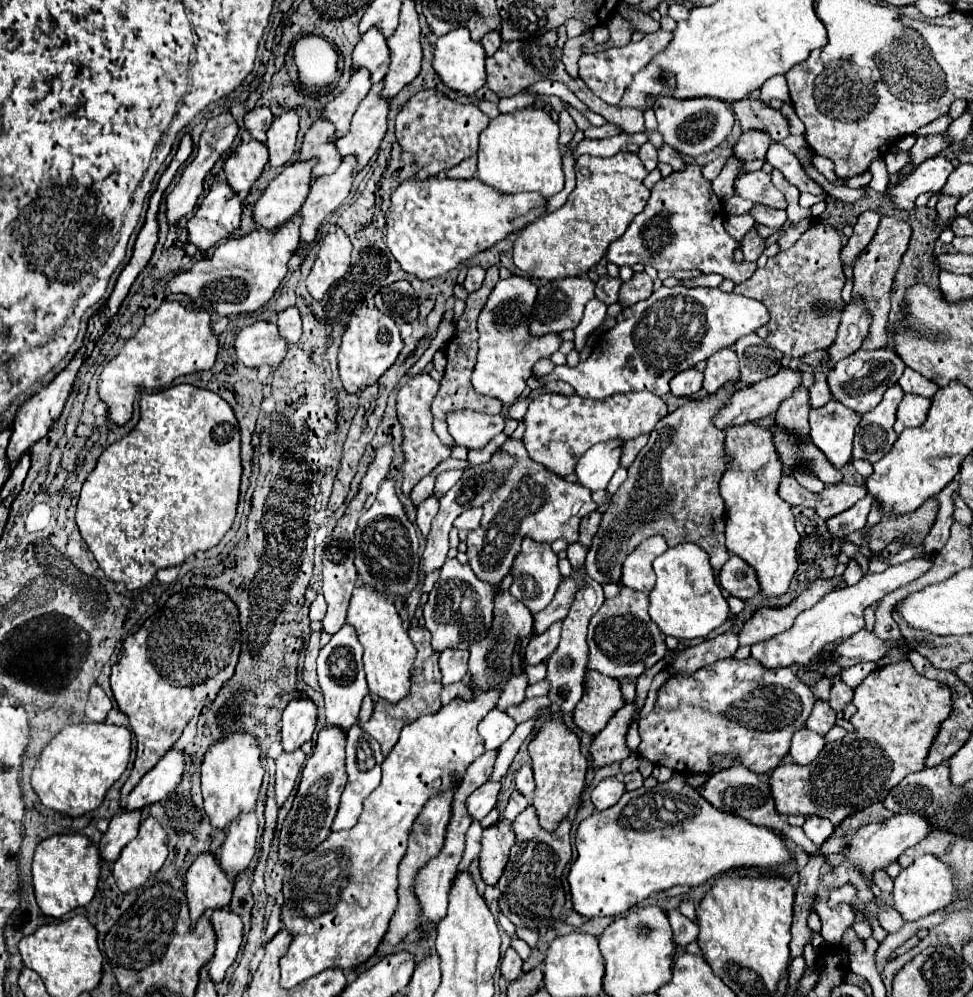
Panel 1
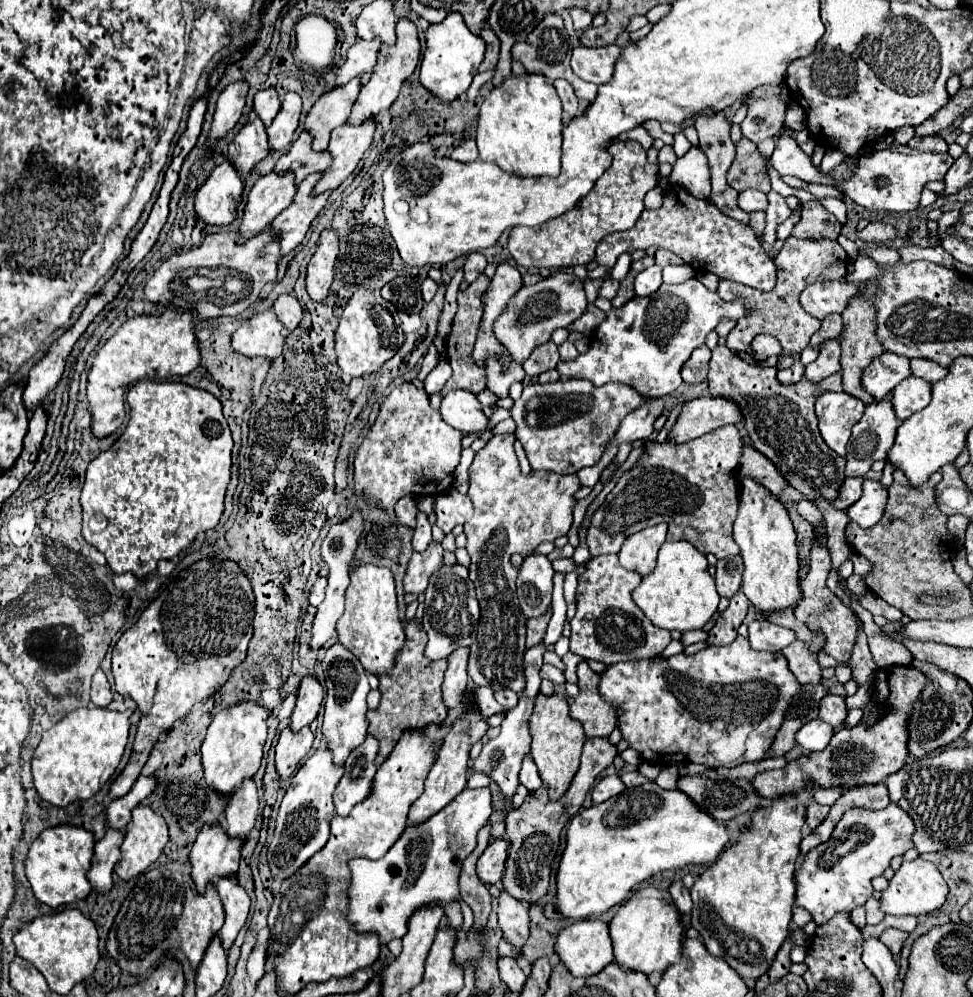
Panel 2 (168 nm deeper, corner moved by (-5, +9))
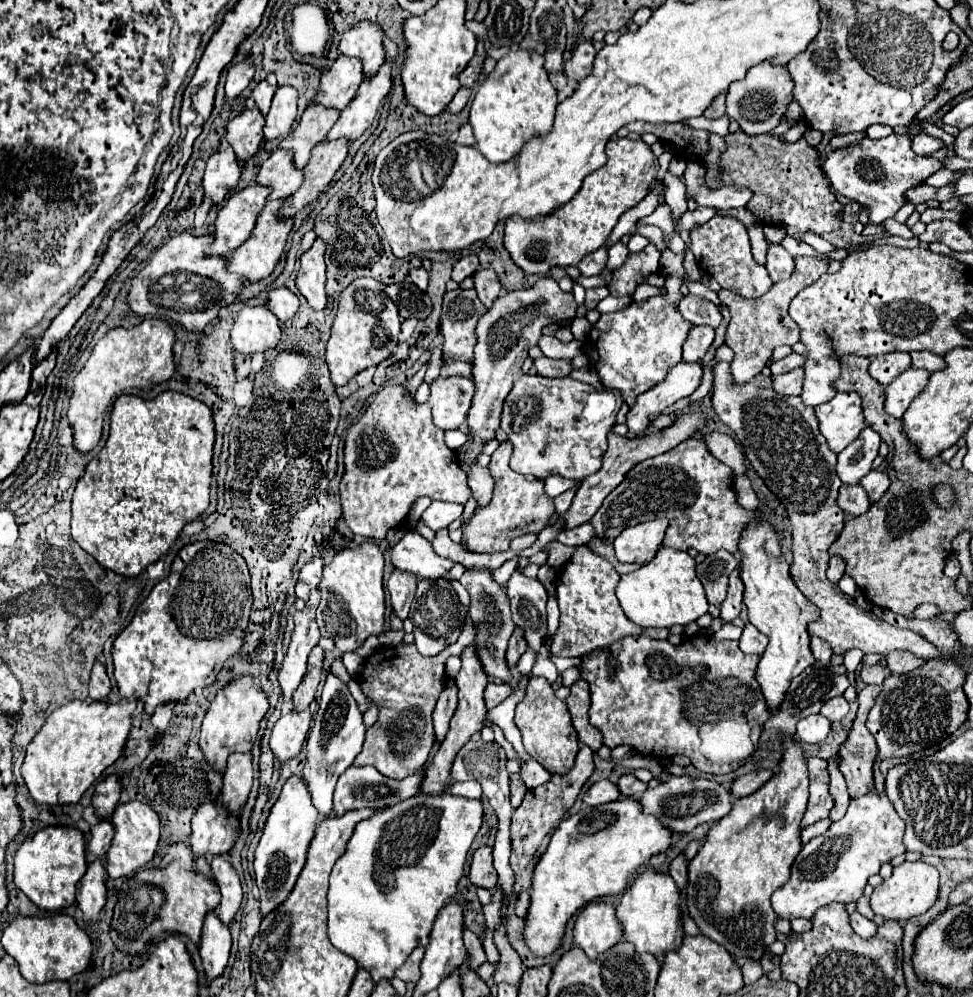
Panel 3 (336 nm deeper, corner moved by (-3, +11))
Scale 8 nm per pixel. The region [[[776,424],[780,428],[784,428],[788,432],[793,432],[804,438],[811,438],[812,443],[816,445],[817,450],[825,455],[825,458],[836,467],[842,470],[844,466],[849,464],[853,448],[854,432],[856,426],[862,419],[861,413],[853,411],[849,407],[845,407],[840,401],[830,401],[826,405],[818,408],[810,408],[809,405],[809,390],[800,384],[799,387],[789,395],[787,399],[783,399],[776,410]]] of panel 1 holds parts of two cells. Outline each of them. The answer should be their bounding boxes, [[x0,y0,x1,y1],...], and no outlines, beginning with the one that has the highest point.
[[775,384,809,438],[808,400,862,470]]

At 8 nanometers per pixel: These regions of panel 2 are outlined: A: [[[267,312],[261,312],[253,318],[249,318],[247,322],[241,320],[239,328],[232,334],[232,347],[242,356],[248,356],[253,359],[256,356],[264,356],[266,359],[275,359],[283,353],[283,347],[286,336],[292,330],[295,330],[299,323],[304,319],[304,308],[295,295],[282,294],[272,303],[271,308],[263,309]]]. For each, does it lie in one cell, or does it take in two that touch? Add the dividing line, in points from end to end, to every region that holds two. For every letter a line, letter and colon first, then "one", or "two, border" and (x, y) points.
A: two, border (271, 307), (273, 313), (289, 332)

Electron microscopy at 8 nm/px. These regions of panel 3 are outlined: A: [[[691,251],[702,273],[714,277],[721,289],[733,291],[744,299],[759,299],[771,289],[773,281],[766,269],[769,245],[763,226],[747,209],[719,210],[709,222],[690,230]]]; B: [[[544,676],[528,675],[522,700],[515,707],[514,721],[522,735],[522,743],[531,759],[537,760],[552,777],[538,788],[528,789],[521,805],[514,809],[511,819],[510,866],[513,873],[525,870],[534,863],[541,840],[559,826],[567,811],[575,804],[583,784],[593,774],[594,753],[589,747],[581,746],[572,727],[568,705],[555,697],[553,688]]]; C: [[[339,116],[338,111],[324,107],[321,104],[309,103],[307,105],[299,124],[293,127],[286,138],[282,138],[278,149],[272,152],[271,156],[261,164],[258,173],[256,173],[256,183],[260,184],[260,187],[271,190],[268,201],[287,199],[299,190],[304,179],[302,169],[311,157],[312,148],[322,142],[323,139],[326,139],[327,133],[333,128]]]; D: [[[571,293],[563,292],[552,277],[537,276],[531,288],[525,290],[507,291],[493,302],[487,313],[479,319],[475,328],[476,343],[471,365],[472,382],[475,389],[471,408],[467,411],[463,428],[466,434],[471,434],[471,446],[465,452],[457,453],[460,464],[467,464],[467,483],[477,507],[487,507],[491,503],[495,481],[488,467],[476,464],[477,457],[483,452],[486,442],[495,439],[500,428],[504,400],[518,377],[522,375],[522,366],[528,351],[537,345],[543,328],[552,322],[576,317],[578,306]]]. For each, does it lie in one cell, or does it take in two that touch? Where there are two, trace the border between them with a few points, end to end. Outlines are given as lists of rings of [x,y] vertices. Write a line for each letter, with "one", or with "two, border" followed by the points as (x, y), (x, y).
A: two, border (717, 215), (731, 215), (742, 222), (749, 239), (752, 258), (765, 267)
B: two, border (580, 745), (571, 767), (561, 774), (555, 773), (552, 775)
C: two, border (278, 149), (288, 150), (291, 153), (291, 164), (301, 169)
D: one

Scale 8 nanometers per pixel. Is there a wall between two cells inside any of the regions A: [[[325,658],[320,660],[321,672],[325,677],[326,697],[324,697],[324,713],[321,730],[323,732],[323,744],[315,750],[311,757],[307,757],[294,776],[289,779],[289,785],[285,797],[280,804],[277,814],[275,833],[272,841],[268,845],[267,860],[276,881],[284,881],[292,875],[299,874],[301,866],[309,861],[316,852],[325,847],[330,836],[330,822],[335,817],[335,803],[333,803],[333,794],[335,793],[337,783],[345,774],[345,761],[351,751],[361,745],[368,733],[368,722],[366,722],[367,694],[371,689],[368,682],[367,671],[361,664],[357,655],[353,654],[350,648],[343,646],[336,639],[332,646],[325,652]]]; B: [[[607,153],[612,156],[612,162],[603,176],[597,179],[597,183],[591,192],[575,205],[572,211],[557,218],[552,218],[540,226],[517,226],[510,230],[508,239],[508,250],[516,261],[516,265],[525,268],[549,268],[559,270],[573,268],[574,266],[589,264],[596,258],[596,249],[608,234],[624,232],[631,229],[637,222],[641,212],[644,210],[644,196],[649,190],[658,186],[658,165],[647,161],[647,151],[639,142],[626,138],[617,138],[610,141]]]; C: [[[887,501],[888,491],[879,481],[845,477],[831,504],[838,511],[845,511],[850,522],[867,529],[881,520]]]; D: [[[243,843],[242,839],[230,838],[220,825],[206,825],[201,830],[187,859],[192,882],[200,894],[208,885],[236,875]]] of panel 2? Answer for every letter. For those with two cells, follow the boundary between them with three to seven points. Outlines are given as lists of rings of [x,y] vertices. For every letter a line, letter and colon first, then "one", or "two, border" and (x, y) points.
A: two, border (323, 744), (332, 752), (332, 758), (337, 763), (343, 764)
B: one
C: two, border (864, 480), (861, 484), (860, 496), (843, 510)
D: one

